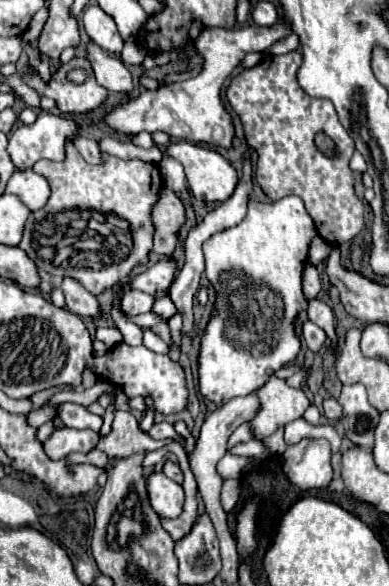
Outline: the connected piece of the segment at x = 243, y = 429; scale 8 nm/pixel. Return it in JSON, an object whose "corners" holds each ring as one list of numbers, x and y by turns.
{"corners":[[241,425,241,427,237,427,235,431,233,431,233,435,229,437,229,445,227,445,227,449,233,449,235,445,239,445,239,443,247,443,249,439,253,439,251,437,251,433,249,433,249,425]]}

